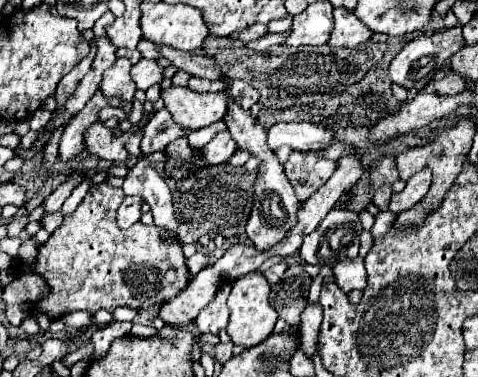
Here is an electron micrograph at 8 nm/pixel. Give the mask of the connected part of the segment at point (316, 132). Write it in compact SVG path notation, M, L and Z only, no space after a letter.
M277 123L267 135L267 145L271 149L289 145L295 151L323 151L335 139L333 131L321 123Z

